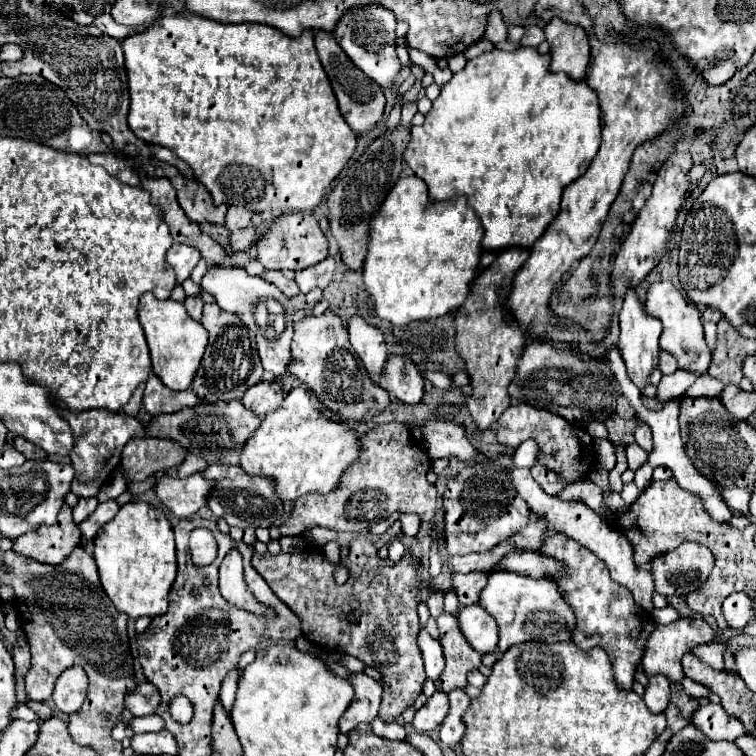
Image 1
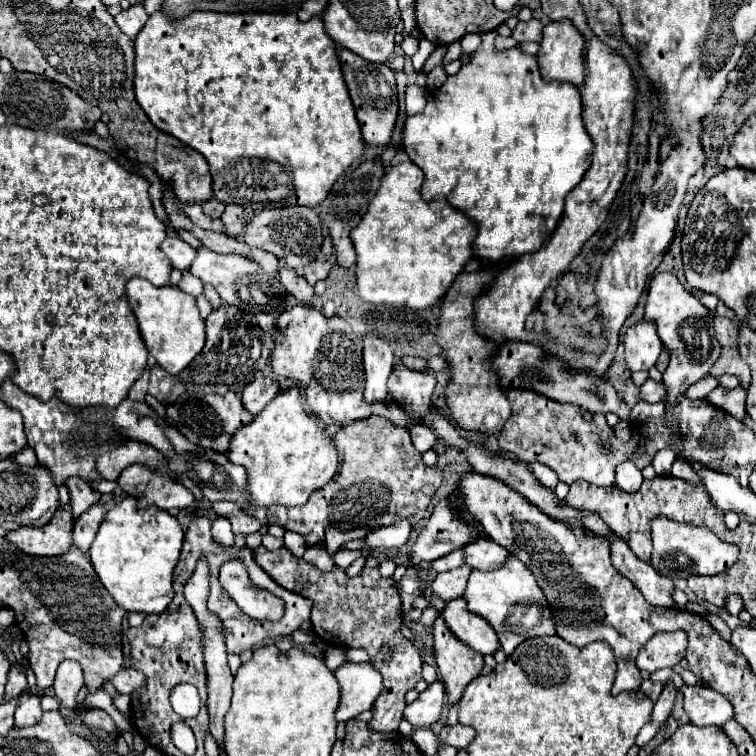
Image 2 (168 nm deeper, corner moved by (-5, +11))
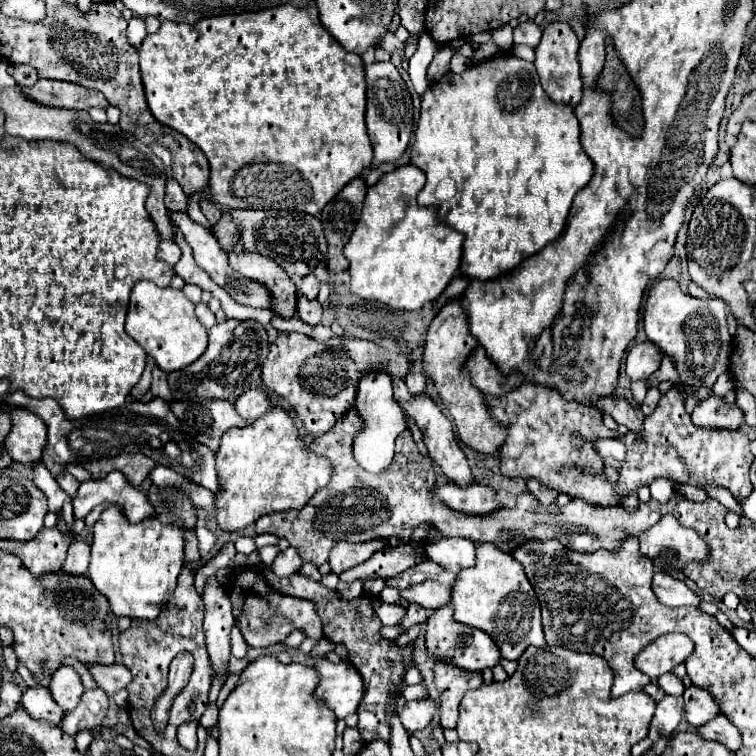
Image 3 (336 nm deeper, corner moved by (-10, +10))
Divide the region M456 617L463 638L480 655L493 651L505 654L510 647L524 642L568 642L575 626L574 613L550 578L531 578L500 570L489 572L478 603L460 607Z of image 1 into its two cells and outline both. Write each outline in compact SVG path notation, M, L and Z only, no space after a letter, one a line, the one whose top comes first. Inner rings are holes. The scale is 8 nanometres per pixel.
M491 571L486 585L479 592L479 606L498 624L497 653L505 654L510 647L524 642L548 644L571 640L575 616L564 602L558 586L550 578L531 578L507 571Z
M479 603L460 607L456 614L459 631L470 647L480 655L497 652L498 624Z

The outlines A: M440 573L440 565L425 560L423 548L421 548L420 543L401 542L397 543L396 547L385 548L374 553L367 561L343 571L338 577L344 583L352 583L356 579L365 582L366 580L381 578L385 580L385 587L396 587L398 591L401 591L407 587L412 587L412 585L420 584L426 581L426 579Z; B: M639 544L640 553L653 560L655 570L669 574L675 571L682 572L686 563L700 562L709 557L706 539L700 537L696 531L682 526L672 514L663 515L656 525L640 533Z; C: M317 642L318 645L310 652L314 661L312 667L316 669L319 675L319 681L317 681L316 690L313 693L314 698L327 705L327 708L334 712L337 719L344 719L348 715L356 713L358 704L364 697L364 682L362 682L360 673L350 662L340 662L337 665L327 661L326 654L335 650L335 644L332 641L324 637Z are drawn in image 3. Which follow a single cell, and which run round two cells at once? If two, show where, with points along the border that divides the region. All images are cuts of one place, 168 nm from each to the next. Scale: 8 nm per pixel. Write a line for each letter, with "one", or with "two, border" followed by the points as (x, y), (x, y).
A: two, border (425, 560), (405, 569), (385, 580)
B: one
C: one

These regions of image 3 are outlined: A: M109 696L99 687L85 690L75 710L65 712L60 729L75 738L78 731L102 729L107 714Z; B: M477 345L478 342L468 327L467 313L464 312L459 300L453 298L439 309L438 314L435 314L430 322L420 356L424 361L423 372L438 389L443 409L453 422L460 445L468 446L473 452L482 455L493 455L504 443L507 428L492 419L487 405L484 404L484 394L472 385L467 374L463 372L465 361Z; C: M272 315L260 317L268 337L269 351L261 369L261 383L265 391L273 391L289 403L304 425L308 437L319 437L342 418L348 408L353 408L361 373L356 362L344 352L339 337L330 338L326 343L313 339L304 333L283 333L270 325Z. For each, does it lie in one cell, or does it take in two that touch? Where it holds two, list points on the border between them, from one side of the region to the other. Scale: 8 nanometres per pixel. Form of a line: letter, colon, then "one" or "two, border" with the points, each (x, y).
A: one
B: one
C: one

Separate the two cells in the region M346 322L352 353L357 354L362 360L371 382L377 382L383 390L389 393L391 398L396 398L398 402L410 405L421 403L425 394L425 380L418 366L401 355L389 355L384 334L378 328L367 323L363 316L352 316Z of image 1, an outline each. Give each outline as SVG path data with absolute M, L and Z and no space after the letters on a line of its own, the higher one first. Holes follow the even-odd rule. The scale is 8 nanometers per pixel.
M352 316L346 322L352 353L357 354L362 360L371 382L377 382L386 360L389 359L384 334L378 328L367 323L363 316Z
M389 355L377 384L398 402L421 403L425 394L425 380L414 362L401 355Z

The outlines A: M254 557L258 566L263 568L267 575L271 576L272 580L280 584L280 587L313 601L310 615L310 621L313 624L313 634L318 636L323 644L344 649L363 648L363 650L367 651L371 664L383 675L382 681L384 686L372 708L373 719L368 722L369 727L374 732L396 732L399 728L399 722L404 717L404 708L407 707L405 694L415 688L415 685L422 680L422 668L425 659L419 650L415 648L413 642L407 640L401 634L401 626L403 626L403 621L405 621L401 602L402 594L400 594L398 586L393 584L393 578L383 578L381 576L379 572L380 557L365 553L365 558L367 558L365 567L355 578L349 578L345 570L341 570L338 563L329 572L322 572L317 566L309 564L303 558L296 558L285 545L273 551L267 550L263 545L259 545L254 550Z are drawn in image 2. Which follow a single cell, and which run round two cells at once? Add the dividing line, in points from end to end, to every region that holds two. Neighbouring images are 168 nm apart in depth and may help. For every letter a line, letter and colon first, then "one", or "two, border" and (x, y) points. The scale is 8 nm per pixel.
A: one

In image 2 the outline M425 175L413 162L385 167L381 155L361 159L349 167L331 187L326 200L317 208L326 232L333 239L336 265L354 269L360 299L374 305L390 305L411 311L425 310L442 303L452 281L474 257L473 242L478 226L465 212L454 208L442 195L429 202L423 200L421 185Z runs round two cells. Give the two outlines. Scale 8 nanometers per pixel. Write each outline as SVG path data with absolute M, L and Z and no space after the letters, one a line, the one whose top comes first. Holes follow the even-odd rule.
M377 154L371 159L361 159L356 164L349 167L343 175L339 175L338 180L331 187L326 200L321 202L317 208L326 232L330 233L333 239L334 250L336 251L336 265L345 269L356 267L356 251L351 241L351 231L358 226L359 221L367 214L369 204L388 173L387 167L381 162L381 155Z
M401 162L389 167L379 190L369 204L367 214L351 231L351 241L356 251L356 287L360 299L374 305L390 305L411 311L425 310L442 303L452 281L474 257L473 242L478 234L478 226L465 212L454 208L442 195L429 202L423 200L421 185L425 175L413 162Z

